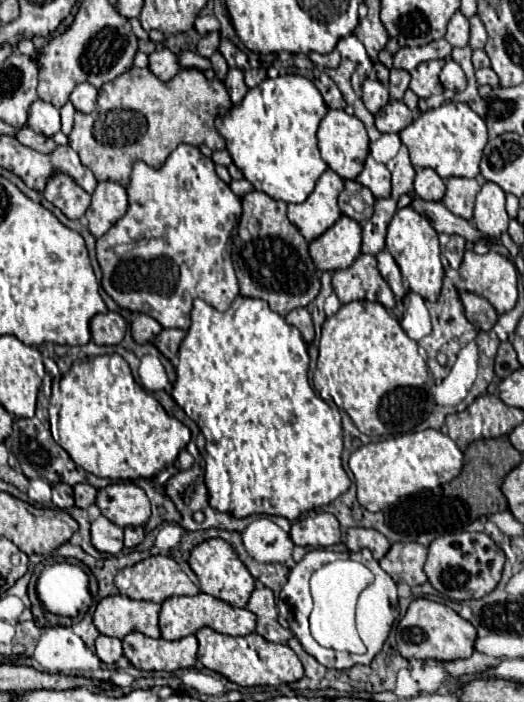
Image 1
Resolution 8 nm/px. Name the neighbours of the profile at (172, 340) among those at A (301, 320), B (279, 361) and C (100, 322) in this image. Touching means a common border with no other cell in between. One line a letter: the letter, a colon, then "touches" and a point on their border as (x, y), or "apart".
A: apart
B: touches (179, 347)
C: apart

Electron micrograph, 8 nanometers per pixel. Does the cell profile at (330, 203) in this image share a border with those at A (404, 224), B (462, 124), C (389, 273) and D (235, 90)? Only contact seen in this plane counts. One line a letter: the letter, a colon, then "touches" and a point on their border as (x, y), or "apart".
A: apart
B: apart
C: apart
D: apart

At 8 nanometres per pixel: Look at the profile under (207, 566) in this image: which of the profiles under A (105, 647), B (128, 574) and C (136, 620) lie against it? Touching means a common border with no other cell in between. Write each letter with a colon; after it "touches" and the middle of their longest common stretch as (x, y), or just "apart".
A: apart
B: touches (195, 575)
C: apart

